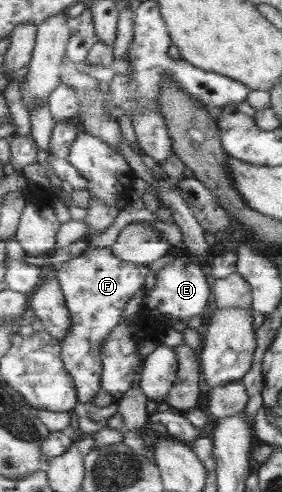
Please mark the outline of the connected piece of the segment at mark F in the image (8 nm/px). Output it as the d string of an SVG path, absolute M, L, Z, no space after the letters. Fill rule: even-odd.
M112 247L88 249L63 263L58 270L57 277L73 314L73 329L69 337L61 341L64 361L68 371L76 378L80 402L83 404L93 404L104 388L104 362L101 360L103 342L119 327L129 301L135 298L139 289L143 289L151 273L148 266L123 261L115 255Z

